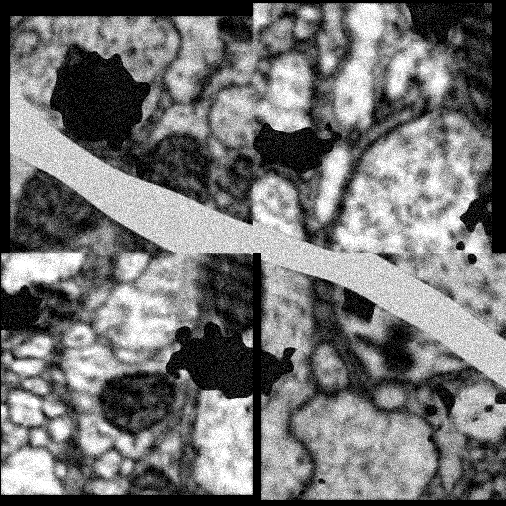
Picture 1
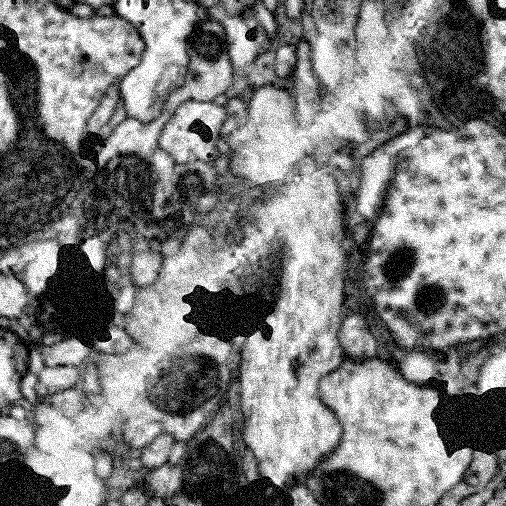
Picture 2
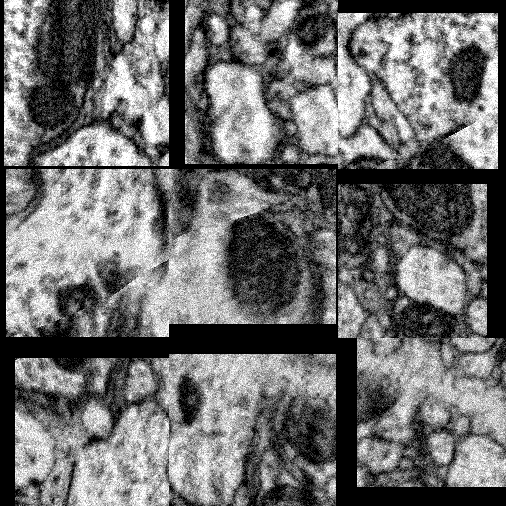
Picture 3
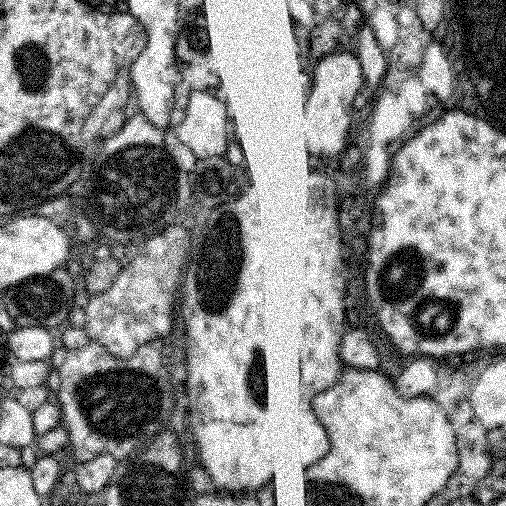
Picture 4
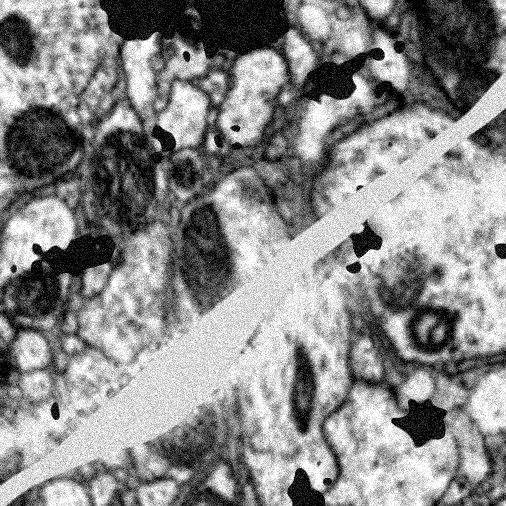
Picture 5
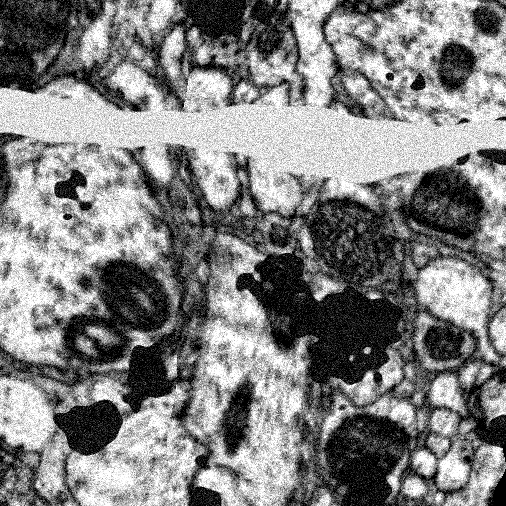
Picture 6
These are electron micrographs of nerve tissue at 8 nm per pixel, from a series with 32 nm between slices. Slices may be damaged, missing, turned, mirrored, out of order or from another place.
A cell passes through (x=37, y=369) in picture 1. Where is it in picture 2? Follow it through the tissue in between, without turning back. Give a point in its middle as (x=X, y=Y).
(x=57, y=379)

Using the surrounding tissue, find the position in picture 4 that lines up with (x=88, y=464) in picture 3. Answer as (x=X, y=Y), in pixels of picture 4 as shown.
(x=432, y=418)

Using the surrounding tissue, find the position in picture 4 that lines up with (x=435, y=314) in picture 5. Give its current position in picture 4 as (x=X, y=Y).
(x=439, y=302)

